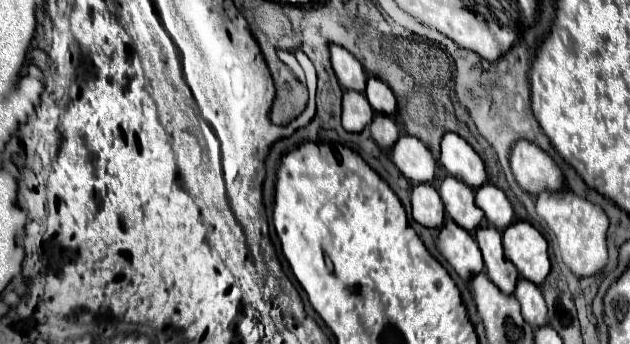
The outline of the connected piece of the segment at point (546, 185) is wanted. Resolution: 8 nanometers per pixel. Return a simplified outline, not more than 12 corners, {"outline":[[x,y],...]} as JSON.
{"outline":[[518,140],[510,154],[516,182],[530,194],[564,186],[558,164]]}

